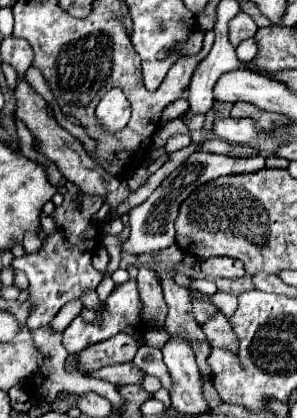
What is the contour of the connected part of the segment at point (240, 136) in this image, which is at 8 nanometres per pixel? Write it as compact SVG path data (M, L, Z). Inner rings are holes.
M229 117L229 119L219 119L213 125L213 133L215 133L215 137L219 137L223 141L243 145L243 143L255 139L257 135L261 135L263 131L251 119L231 119Z

